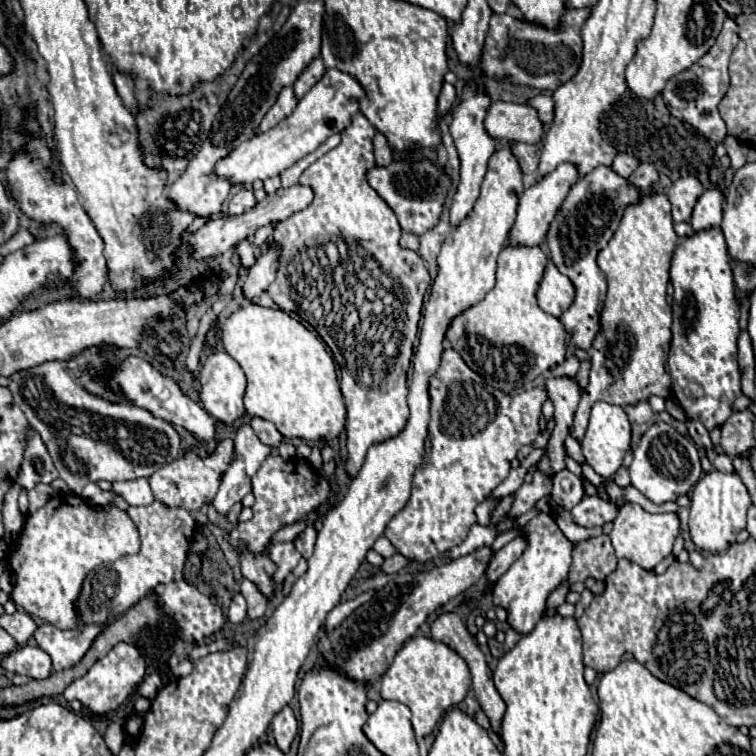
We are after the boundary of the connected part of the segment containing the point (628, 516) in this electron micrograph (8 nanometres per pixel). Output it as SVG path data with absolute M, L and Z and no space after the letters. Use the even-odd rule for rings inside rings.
M627 502L617 518L613 520L611 540L617 558L627 558L639 564L645 570L653 570L663 558L667 558L673 550L673 542L679 536L679 518L677 514L649 514L639 504Z

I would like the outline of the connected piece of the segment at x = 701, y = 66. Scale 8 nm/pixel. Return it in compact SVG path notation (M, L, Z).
M725 18L723 30L719 32L713 48L701 58L697 60L697 64L693 64L693 68L687 68L685 72L679 72L677 76L669 78L661 96L663 102L667 104L669 112L679 118L689 122L693 128L697 128L705 138L713 140L713 142L723 142L723 138L727 136L727 128L725 122L719 114L719 102L725 96L727 88L729 88L729 72L727 72L727 64L729 64L729 56L733 52L733 48L737 46L737 24L733 18Z

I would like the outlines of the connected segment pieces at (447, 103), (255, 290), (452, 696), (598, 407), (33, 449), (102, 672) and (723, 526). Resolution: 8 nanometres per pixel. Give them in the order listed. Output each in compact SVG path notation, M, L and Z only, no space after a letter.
M443 84L443 90L439 94L439 112L447 114L453 108L455 98L457 98L455 96L455 86L453 84Z
M269 242L261 256L257 258L257 262L253 264L253 268L249 270L245 282L243 282L243 296L247 300L253 300L257 298L261 292L265 292L269 288L269 284L275 280L275 274L277 274L277 258L279 258L279 252L277 248Z
M415 636L403 644L393 664L383 674L381 696L397 700L411 710L411 724L417 738L431 734L447 710L463 702L471 686L471 674L465 664L447 644L433 638Z
M597 402L591 408L591 418L589 418L589 426L585 432L585 438L581 442L583 448L583 456L587 460L587 464L603 478L611 478L623 464L623 456L631 446L631 426L627 420L627 414L621 406L615 404L607 404L607 402Z
M29 430L29 444L25 450L25 460L17 476L17 484L25 490L35 488L37 484L51 484L57 478L53 460L35 430Z
M117 644L109 650L109 654L105 654L101 660L97 660L97 664L93 664L93 668L89 668L89 672L85 676L81 676L73 684L69 684L69 688L63 692L63 696L69 702L79 700L83 706L93 710L95 714L107 714L107 712L115 710L117 706L121 706L137 690L135 686L141 684L143 676L145 676L145 662L143 662L141 654L137 652L137 648L131 644Z
M711 470L705 474L691 494L691 514L689 514L689 534L701 552L723 552L735 542L735 536L745 528L747 508L751 504L749 492L737 474L723 474Z

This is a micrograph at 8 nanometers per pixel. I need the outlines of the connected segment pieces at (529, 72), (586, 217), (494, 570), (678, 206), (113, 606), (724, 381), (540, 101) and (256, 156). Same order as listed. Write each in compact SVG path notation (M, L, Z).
M569 8L557 30L529 24L511 14L493 14L481 54L481 70L487 78L497 76L513 84L527 84L539 90L555 90L577 74L581 66L581 28L591 8Z
M597 166L589 174L581 176L577 184L571 186L569 196L565 198L563 206L559 208L555 220L549 226L547 246L551 252L551 260L555 262L557 270L571 278L577 290L575 302L559 318L577 348L591 348L591 342L599 332L603 298L607 294L607 280L601 268L597 266L597 252L601 252L601 248L605 248L605 244L613 236L625 208L629 204L637 204L641 196L643 192L639 188L633 188L627 178L617 176L611 166Z
M517 536L517 538L513 538L507 546L503 546L503 548L493 556L493 560L491 560L489 568L487 568L487 580L489 580L489 582L499 580L499 578L507 572L507 568L525 552L525 548L527 548L525 536Z
M693 176L673 182L673 186L667 192L667 198L673 206L673 222L689 222L691 220L693 206L697 202L697 198L701 196L701 192L703 192L701 182Z
M159 500L149 506L129 506L127 516L133 520L141 548L135 556L121 556L113 564L101 564L89 572L79 596L79 624L107 624L125 614L157 584L175 582L183 578L189 540L195 532L195 520L185 508L165 508Z
M709 228L685 238L671 260L673 282L673 324L671 324L671 350L669 372L673 380L673 398L681 406L687 420L701 422L709 432L725 424L731 416L731 406L741 396L741 372L737 366L737 338L739 338L739 304L731 274L731 258L723 232Z
M543 94L535 96L529 104L539 110L539 118L545 126L549 126L553 122L553 98L551 96L543 96Z
M327 70L325 76L299 100L297 108L289 116L285 116L269 132L261 132L243 142L227 158L217 162L215 174L229 178L233 184L251 184L257 178L267 180L271 176L277 176L279 172L301 160L305 154L313 152L331 134L347 128L351 116L359 112L359 98L363 98L363 94L365 92L361 84L353 76L339 70Z

